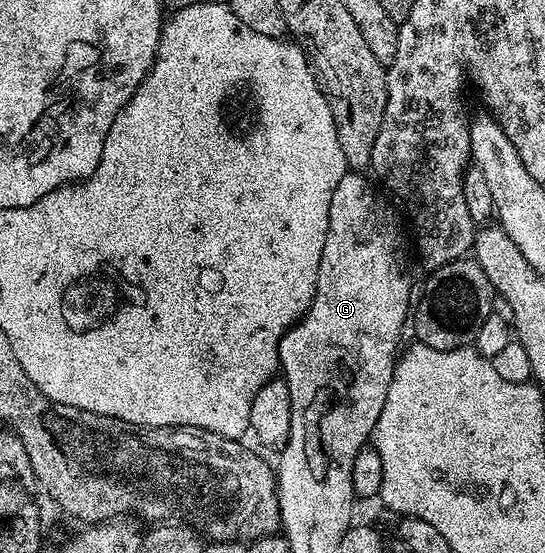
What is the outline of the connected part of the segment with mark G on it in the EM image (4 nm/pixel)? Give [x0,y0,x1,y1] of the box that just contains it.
[274,173,410,516]

